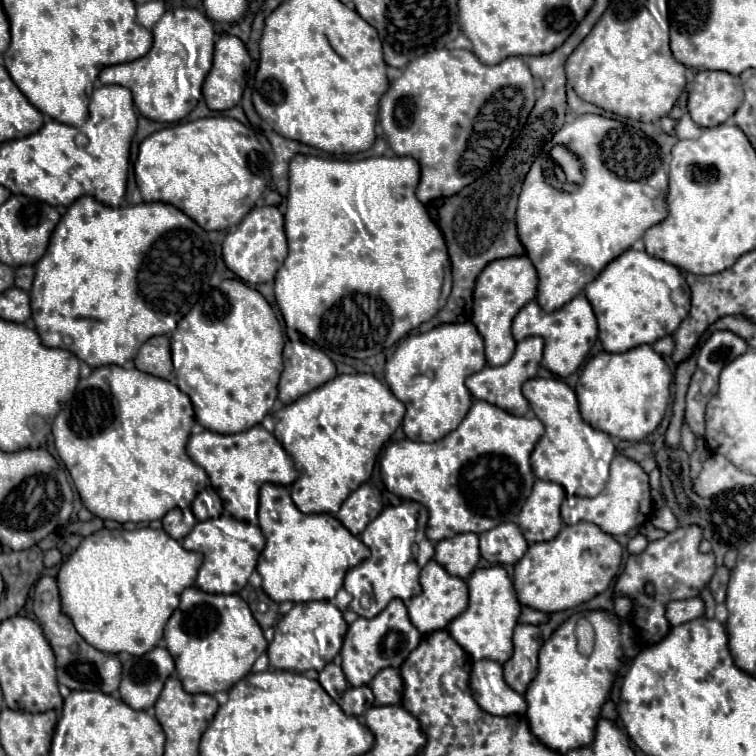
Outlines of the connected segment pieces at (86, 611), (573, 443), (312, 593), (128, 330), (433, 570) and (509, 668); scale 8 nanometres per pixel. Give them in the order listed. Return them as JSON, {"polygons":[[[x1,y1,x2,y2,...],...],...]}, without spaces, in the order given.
{"polygons":[[[138,527,134,531,126,529,102,529,84,537,80,547,68,557,68,561,58,571,58,587,62,595,62,609,72,617,76,631,96,649,104,653,130,653,144,655,162,643,162,631,180,603,180,593,194,585,196,573,202,565,202,557,196,551,184,549,176,539,166,535,166,531,156,531,150,527]],[[534,377,524,383,522,393,528,399,534,415,546,427,546,433,536,443,530,457,534,475,538,479,562,485,568,495,596,497,608,481,610,461,616,455,612,437,608,433,596,431,580,417,576,393,564,381]],[[264,483,260,488,260,505,258,505,258,521,260,529,266,537,266,547,262,551,262,557,258,559,258,573,262,577,262,589,268,593,268,597,276,603,292,601,292,603,304,603,304,601,332,601,336,591,344,583,344,575,350,567,356,567,360,561,368,557,368,547,356,539,340,521,330,513,316,513,316,515,304,515,296,509,288,487]],[[84,195,78,201,74,201,68,207,68,211,62,215,62,219,58,221,58,225,52,233,46,255,36,263,36,277,34,277,34,285,32,285,32,291,30,291,32,319,34,319,34,325,36,325,36,331,42,339,42,345,68,349,80,361,86,361,90,367,124,365,126,361,136,357,138,349,150,337,172,333,172,329,176,327,176,321,182,319,192,309,192,305,200,299,200,295,208,289,214,269,216,269,216,257,214,257,214,247,208,239,208,233,200,225,196,225,188,215,184,215,180,209,176,209,168,203,138,203,138,205,128,205,128,207,108,207,100,201,96,201,94,197]],[[434,559,428,561,420,573,420,585,422,593,418,597,412,597,408,603,408,615,410,621,416,625,420,633,432,633,446,629,452,619,456,619,466,607,468,607,468,585,460,577,452,577,442,565,438,565]],[[516,625,514,655,504,663,504,679,520,695,524,695,530,681,536,677,540,645,542,633,536,625]]]}

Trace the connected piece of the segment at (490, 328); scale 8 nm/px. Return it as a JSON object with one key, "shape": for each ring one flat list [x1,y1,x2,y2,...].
{"shape":[[526,255,496,259,480,273,474,289,472,323,476,325,478,333,484,337,488,365,504,365,510,361,516,347,516,341,510,331,512,319,528,301,536,297,536,287,538,287,536,269]]}

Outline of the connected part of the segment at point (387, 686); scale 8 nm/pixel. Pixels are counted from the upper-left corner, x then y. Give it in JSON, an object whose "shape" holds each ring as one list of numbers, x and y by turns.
{"shape":[[382,669,370,683,370,689,374,693,374,705,398,705,402,701,404,683,398,669]]}

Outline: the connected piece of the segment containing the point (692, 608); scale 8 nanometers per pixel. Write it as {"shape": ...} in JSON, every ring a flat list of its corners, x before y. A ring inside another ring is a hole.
{"shape":[[698,597,666,603,666,619,668,619,670,627,676,627,676,625,682,625,682,623,694,621,700,615,704,615,704,603]]}

